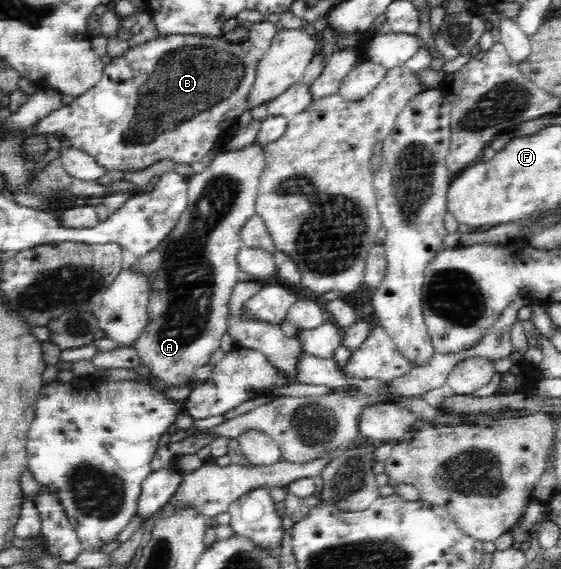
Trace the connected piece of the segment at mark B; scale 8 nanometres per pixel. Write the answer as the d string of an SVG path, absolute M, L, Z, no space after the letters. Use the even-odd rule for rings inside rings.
M266 18L253 25L248 29L247 39L243 43L233 43L232 40L227 40L223 36L209 36L209 35L159 35L155 39L151 39L140 45L128 48L121 56L113 57L103 69L101 79L87 92L75 98L72 103L65 104L47 115L41 122L35 123L33 128L28 128L22 133L31 137L33 135L59 135L67 138L71 142L71 146L79 151L83 151L95 158L95 162L99 166L105 168L105 172L119 171L136 172L144 170L147 167L161 161L162 159L171 159L175 164L195 164L201 162L203 157L212 150L215 143L225 133L231 133L236 126L238 118L246 111L247 95L249 95L250 88L253 87L254 79L256 78L256 71L258 63L269 49L273 36L276 34L275 24Z

